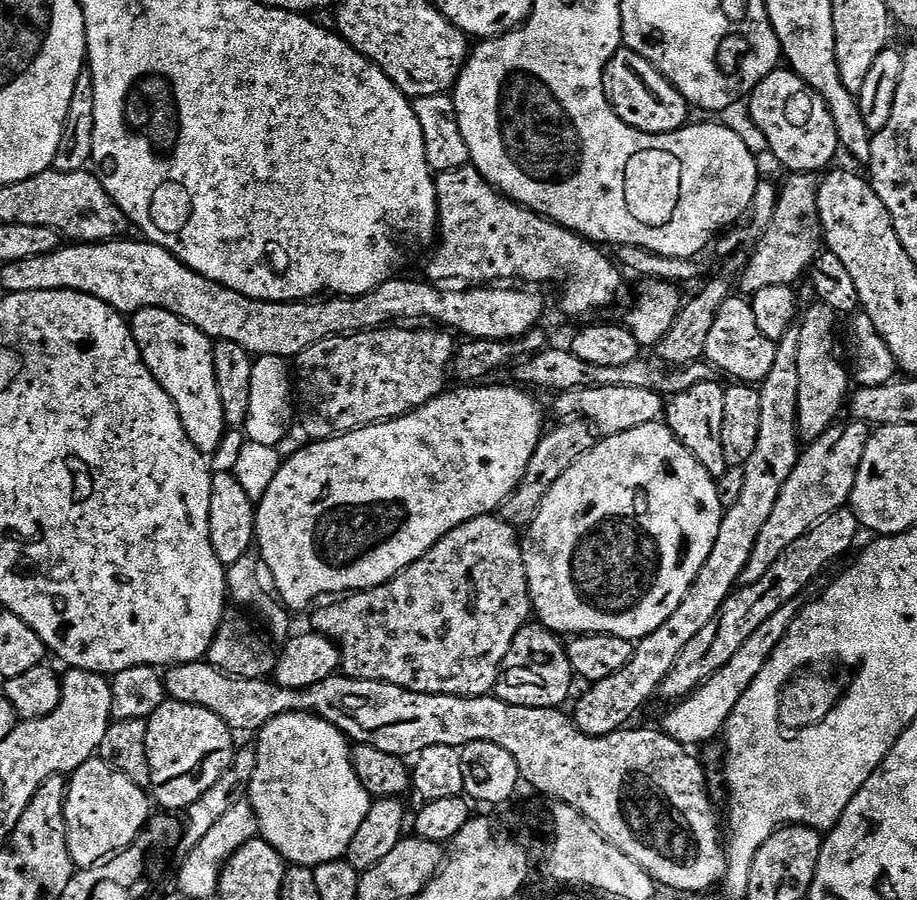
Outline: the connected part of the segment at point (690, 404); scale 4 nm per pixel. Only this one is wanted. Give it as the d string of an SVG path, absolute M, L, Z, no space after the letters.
M715 379L704 381L700 385L691 386L688 390L673 395L666 404L666 423L668 428L702 462L702 466L713 478L726 474L729 468L726 454L722 451L722 421L725 414L726 394L725 385L718 384Z

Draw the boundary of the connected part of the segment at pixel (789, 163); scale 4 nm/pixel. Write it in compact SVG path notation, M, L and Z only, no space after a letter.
M773 74L758 82L746 100L748 116L753 126L764 135L773 158L782 167L789 168L789 173L823 173L840 148L841 125L830 114L822 94L813 90L801 76L780 75Z

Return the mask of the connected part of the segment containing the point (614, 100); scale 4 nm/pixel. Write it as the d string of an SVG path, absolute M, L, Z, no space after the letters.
M621 46L612 56L605 72L612 109L627 125L643 133L671 133L685 127L690 120L690 105L681 92L652 63L636 51Z

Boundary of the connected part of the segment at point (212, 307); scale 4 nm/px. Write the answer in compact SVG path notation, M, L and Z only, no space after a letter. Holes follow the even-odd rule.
M112 238L97 244L72 242L61 245L50 254L26 259L22 265L23 291L84 293L106 302L123 316L131 316L144 308L170 310L202 330L209 339L237 342L253 356L281 356L288 360L314 342L334 334L333 329L328 328L329 301L270 303L250 299L198 275L164 247L135 239ZM306 308L320 308L320 312L306 312Z

